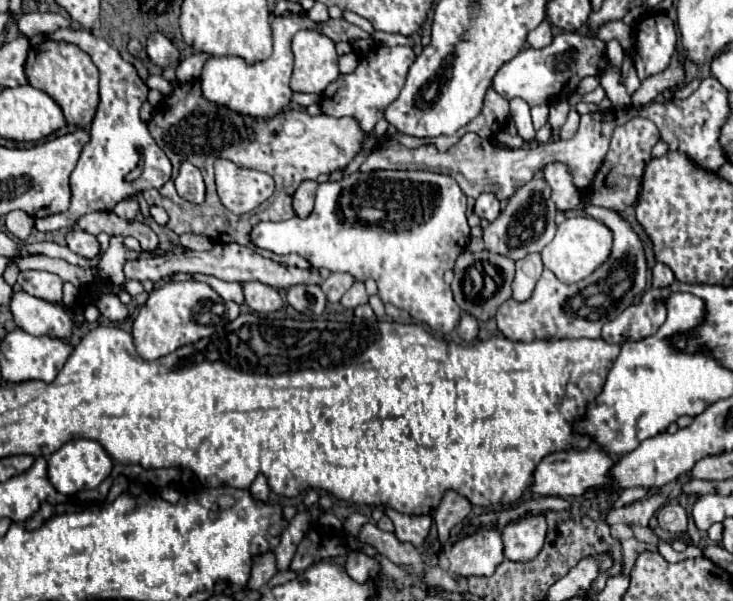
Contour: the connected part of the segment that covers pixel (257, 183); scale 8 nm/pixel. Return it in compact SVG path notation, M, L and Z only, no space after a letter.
M225 159L215 163L215 182L217 191L219 191L219 197L221 197L221 203L229 211L233 211L237 215L257 209L275 191L275 181L270 175L252 169L237 167L234 163Z

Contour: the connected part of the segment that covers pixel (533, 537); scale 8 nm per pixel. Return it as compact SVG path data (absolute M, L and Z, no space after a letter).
M527 513L517 517L501 531L505 557L511 561L531 561L543 549L545 535L547 535L547 521L545 515Z

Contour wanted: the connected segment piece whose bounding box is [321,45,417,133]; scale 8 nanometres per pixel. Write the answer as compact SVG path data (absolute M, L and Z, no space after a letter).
M375 47L373 51L367 53L365 57L365 67L357 67L353 73L349 75L341 75L335 83L331 83L323 97L321 97L321 111L325 115L331 117L345 117L351 115L355 117L363 131L371 133L377 119L383 115L383 109L387 105L391 105L391 101L395 101L395 97L399 97L403 85L405 85L405 77L409 67L415 61L415 51L411 47Z

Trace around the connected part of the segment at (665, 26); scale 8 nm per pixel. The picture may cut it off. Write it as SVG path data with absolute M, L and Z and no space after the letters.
M647 13L635 25L635 53L633 63L637 77L643 81L661 73L679 41L677 25L665 13Z

